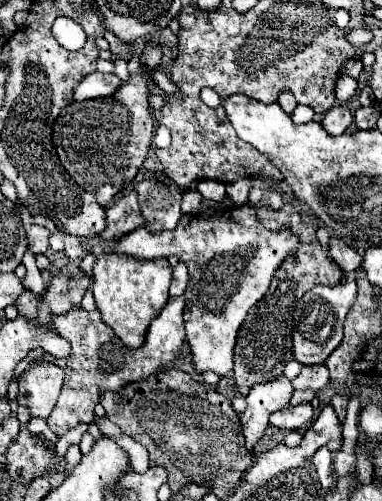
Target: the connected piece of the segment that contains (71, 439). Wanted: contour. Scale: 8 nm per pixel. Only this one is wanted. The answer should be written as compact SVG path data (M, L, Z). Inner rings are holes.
M76 426L66 432L61 438L59 438L58 443L55 445L55 450L58 456L64 457L66 450L72 445L79 445L82 435L87 431L87 427Z

